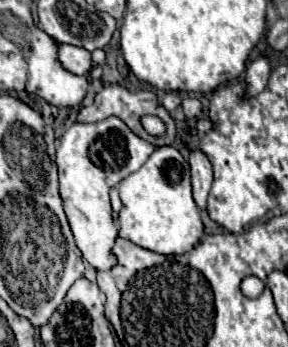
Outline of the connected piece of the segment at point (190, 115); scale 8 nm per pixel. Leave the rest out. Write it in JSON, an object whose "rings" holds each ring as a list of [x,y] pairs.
{"rings":[[[183,97],[181,107],[183,107],[183,113],[185,113],[185,117],[187,117],[187,119],[199,119],[199,117],[203,115],[199,99],[193,99],[193,97]]]}

